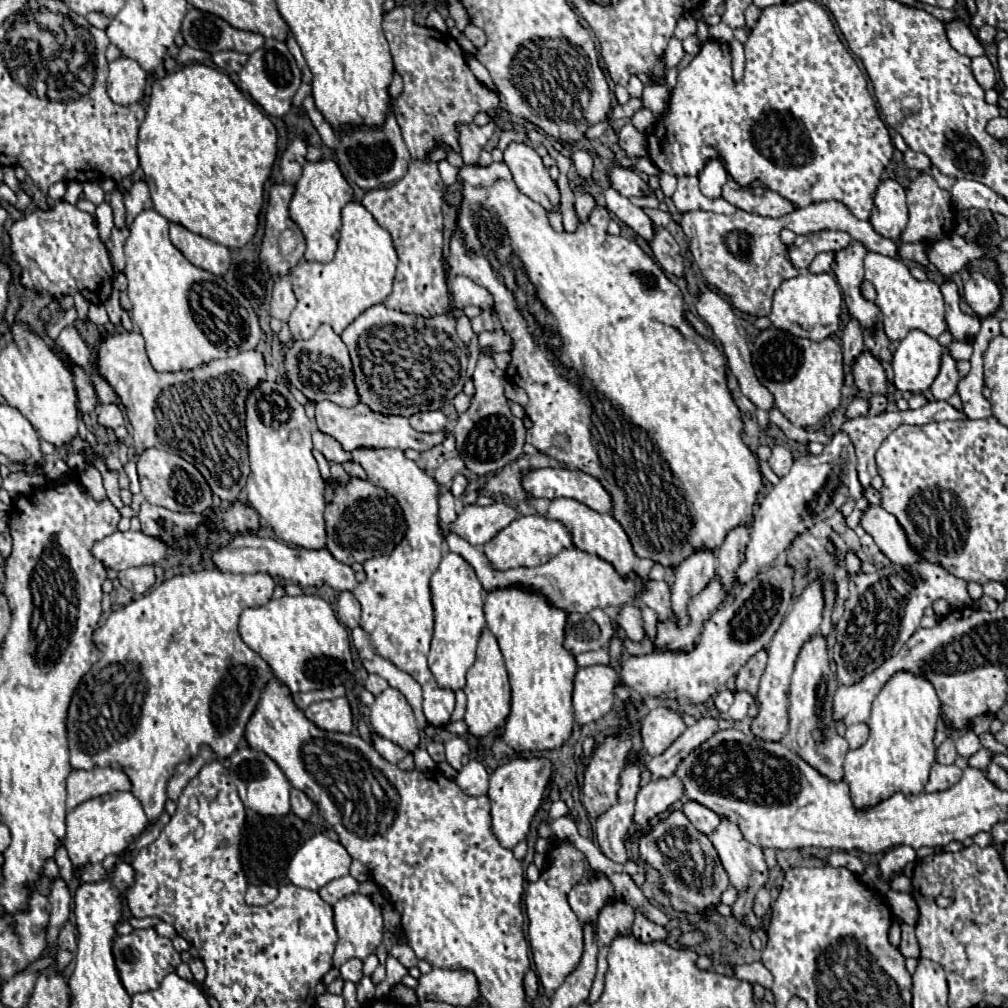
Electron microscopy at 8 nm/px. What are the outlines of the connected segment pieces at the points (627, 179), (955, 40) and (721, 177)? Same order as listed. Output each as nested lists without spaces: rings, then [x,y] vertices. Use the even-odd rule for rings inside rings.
[[[613,166],[607,170],[607,180],[609,184],[623,196],[647,196],[647,184],[637,176],[637,172],[623,168],[623,166]]]
[[[955,20],[951,26],[947,26],[947,38],[959,54],[965,54],[965,56],[983,56],[985,54],[981,42],[973,36],[973,32],[961,20]]]
[[[711,160],[699,172],[699,188],[707,198],[719,198],[721,186],[727,182],[727,172],[719,160]]]

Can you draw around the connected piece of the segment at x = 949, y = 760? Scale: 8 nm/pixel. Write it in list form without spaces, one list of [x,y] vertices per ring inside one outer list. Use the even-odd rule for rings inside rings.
[[[947,738],[939,750],[937,750],[937,762],[941,764],[953,764],[957,758],[957,750],[955,750],[955,742],[951,738]]]

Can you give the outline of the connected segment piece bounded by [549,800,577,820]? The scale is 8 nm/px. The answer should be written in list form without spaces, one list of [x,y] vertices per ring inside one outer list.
[[[557,800],[557,802],[551,804],[551,810],[549,810],[549,818],[551,818],[551,820],[561,818],[561,816],[565,816],[565,814],[573,814],[573,816],[577,816],[575,812],[571,812],[571,810],[567,808],[567,804],[565,804],[563,800]]]

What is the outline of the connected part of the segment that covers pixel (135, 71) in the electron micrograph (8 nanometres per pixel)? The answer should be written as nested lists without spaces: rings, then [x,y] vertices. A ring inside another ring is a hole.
[[[119,58],[109,64],[107,94],[119,106],[135,104],[143,98],[147,84],[147,72],[129,58]]]

